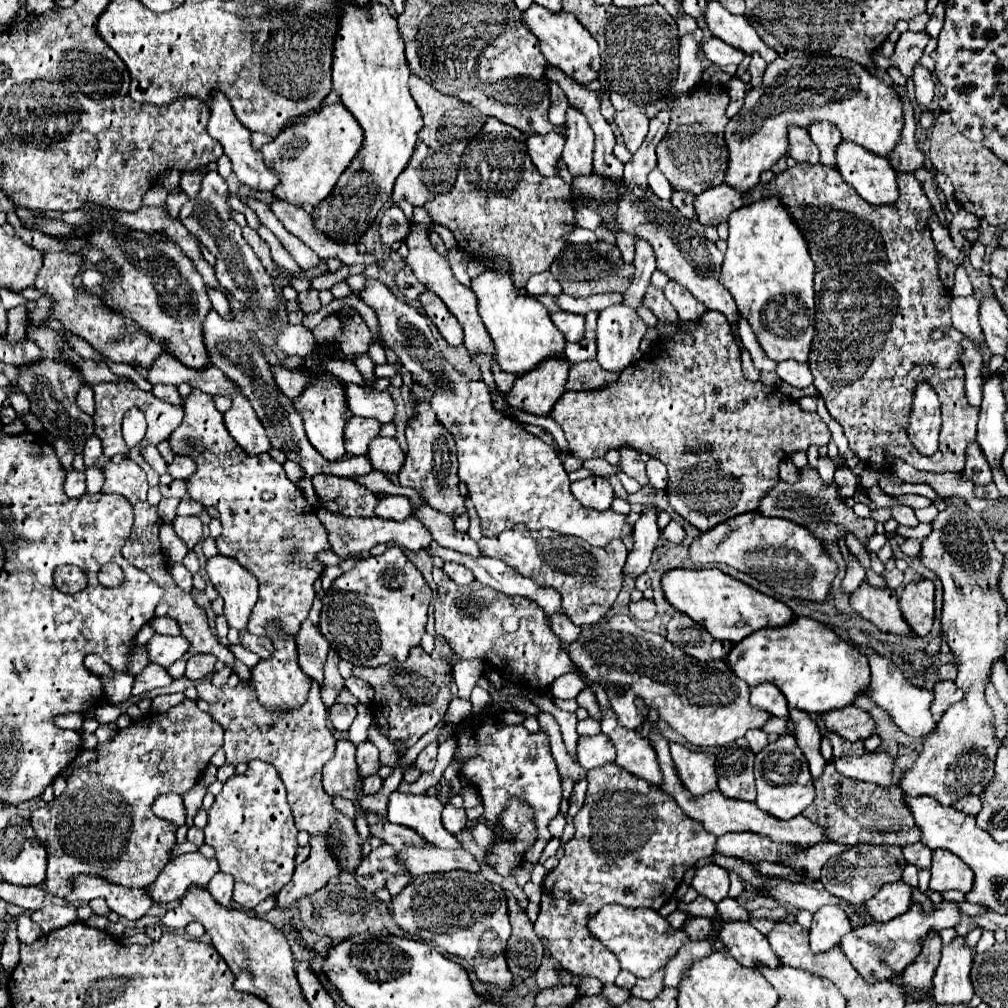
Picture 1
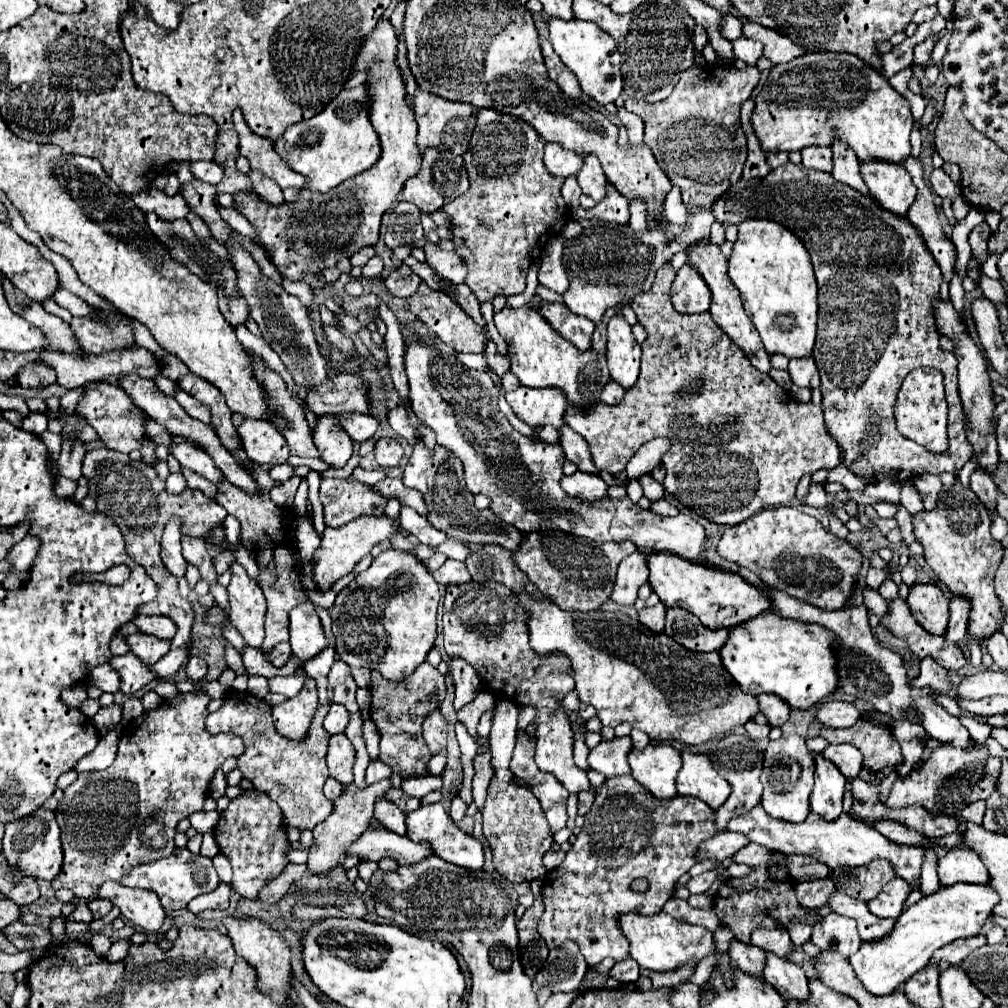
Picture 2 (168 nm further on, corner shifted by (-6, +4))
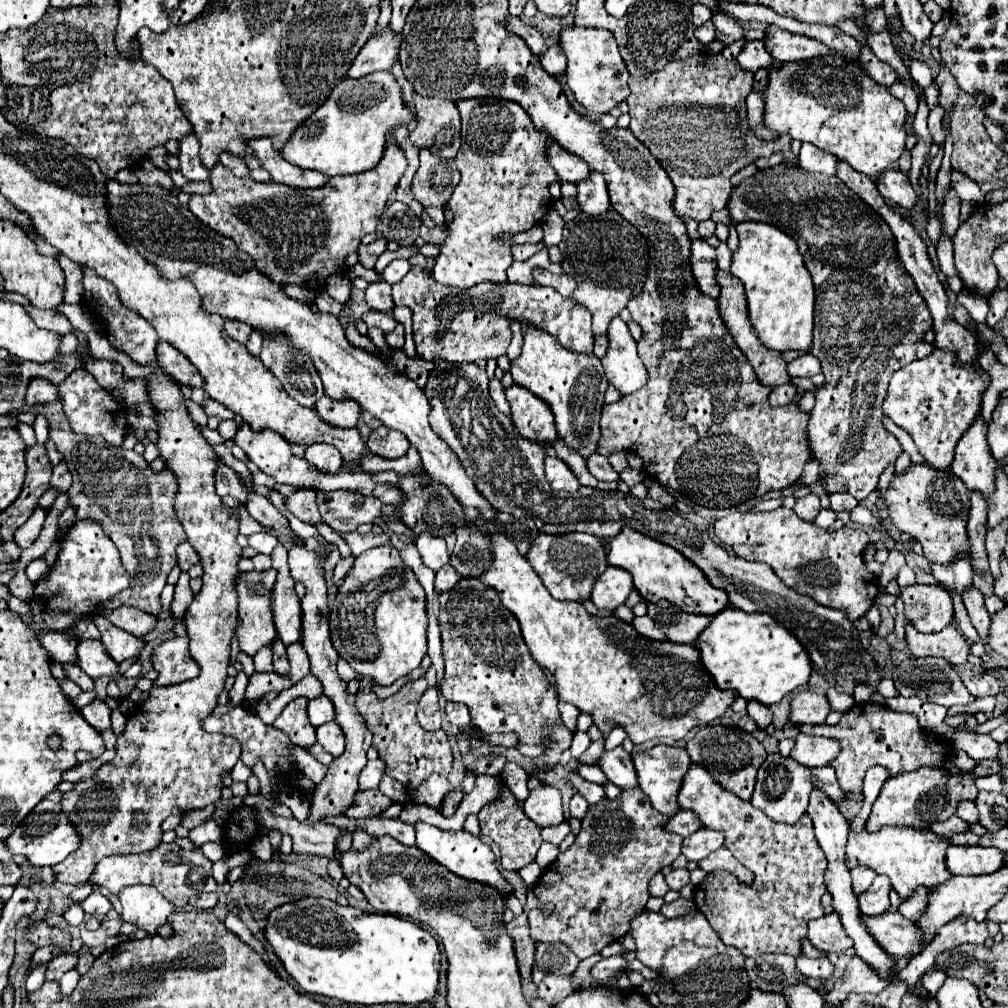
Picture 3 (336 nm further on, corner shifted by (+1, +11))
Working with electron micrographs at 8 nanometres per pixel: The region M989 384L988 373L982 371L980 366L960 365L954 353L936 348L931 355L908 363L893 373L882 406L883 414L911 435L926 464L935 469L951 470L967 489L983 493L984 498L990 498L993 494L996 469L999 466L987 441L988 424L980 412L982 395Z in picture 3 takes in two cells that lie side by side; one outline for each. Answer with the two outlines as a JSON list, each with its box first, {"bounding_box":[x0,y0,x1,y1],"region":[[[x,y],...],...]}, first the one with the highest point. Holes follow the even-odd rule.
[{"bounding_box":[883,348,989,470],"region":[[[936,348],[931,355],[893,373],[883,401],[883,414],[911,435],[926,464],[950,470],[957,442],[979,414],[982,395],[989,384],[988,373],[980,366],[960,365],[954,353]]]},{"bounding_box":[950,412,999,498],"region":[[[981,412],[961,435],[954,449],[950,470],[970,491],[983,493],[990,498],[994,490],[999,462],[993,458],[987,441],[988,424]]]}]

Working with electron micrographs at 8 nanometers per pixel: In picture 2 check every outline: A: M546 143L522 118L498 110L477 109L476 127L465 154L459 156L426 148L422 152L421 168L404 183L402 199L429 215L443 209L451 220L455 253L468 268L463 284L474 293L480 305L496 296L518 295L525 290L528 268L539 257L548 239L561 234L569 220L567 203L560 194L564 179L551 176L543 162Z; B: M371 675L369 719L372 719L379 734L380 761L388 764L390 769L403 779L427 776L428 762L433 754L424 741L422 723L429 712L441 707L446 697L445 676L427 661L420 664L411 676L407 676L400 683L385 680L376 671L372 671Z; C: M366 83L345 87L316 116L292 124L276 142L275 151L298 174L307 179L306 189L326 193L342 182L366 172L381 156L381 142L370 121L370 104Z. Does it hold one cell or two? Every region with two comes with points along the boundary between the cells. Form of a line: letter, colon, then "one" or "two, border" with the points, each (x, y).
A: two, border (463, 156), (462, 161), (468, 179), (468, 187), (443, 208)
B: one
C: one

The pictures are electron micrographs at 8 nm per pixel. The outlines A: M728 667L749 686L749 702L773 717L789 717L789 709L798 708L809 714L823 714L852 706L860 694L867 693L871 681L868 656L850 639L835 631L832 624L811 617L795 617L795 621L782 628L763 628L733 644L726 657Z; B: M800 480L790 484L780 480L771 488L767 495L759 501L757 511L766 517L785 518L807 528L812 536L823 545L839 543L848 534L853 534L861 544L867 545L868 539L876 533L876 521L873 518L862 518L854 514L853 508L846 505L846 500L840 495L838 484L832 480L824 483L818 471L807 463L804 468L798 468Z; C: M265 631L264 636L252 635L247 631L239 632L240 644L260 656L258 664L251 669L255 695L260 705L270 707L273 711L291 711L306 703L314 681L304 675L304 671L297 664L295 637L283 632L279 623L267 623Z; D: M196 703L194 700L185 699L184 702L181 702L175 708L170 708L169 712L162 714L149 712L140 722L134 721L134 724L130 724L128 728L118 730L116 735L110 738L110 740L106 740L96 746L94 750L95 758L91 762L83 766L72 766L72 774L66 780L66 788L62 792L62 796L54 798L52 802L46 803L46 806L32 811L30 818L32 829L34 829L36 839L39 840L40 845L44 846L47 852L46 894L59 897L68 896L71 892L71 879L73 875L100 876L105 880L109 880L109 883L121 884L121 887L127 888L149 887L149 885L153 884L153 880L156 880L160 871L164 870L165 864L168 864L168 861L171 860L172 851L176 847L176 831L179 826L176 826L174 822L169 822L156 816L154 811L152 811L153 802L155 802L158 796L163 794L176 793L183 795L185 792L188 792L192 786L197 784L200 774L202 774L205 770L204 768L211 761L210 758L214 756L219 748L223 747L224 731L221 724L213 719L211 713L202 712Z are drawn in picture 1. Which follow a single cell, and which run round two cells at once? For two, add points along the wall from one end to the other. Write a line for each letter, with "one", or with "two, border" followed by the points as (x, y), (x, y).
A: two, border (749, 687), (761, 682), (771, 682), (783, 695), (789, 708)
B: one
C: two, border (266, 635), (273, 649), (267, 658), (260, 659)
D: one

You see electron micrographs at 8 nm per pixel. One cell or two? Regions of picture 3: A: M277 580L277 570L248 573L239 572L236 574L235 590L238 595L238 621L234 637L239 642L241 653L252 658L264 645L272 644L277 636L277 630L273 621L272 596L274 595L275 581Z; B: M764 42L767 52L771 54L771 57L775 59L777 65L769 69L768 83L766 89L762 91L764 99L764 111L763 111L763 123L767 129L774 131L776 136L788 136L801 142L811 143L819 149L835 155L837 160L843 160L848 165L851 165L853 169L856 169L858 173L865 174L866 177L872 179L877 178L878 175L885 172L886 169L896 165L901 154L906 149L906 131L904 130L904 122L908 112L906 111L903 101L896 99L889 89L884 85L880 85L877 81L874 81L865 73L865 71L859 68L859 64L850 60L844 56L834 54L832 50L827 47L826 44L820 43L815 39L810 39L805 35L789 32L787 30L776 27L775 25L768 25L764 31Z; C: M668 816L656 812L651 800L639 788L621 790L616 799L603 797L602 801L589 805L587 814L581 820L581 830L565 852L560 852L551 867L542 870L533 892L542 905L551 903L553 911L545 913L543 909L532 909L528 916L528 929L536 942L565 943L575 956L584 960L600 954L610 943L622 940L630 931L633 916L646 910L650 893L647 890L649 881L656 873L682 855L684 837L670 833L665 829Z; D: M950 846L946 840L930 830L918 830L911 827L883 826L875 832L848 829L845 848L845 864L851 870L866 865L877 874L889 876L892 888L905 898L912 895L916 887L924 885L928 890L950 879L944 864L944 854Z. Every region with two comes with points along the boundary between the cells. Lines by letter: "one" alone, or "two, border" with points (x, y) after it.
A: one
B: two, border (834, 54), (814, 56), (803, 60), (784, 61), (777, 64)
C: one
D: one

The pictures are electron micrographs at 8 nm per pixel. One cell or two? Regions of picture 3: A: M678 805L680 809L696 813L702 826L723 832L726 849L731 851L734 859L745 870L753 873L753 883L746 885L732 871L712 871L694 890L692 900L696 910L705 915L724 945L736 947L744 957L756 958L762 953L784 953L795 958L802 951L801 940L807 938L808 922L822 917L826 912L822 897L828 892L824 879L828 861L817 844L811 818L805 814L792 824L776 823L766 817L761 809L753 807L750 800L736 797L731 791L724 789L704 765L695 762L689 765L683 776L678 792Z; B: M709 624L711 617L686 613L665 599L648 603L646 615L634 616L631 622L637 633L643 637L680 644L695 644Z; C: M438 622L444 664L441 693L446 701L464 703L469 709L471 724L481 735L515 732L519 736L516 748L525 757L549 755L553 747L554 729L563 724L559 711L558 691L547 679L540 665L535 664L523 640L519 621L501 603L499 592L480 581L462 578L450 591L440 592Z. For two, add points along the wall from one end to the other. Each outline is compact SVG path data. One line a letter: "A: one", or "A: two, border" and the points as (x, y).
A: one
B: two, border (646, 613), (656, 626), (667, 639)
C: one

